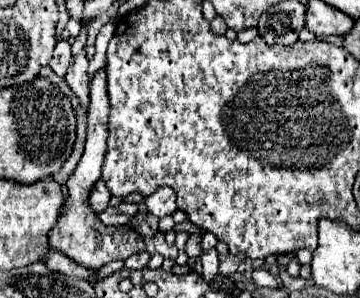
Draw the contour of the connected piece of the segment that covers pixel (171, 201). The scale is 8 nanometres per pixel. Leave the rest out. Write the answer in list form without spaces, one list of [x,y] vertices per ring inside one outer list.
[[[159,187],[153,195],[149,195],[145,199],[145,205],[147,205],[149,213],[155,215],[157,219],[167,217],[167,215],[173,215],[177,211],[175,191],[171,187]]]

